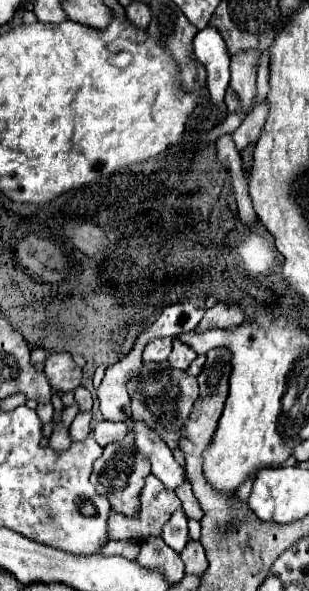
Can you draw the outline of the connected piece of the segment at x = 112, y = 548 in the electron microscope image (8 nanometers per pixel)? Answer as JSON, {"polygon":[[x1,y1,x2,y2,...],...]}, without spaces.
{"polygon":[[123,539,123,541,109,541,101,553,103,555,123,555,125,559,137,559,141,549,139,539]]}

